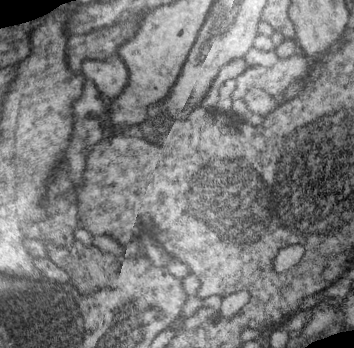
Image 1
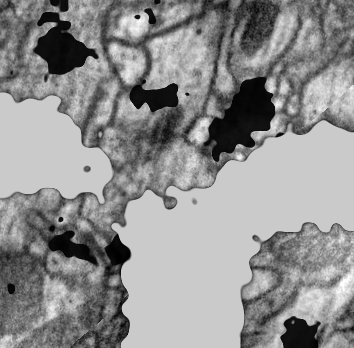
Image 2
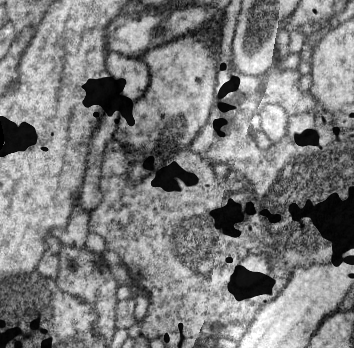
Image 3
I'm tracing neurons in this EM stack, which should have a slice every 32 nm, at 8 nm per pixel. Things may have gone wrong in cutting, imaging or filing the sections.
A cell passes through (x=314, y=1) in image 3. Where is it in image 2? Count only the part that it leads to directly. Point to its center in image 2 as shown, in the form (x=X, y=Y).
(x=310, y=38)

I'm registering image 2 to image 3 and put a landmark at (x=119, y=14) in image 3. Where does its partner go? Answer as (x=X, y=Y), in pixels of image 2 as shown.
(x=120, y=1)

